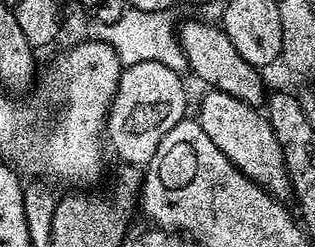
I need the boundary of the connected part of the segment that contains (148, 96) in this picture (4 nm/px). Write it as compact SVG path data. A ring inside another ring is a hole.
M145 60L135 64L127 64L120 74L120 82L116 86L116 94L110 100L110 108L106 112L105 139L110 139L110 148L126 166L143 166L158 152L158 147L166 140L166 135L174 127L181 125L187 119L186 88L178 77L178 68L164 66L159 60Z

